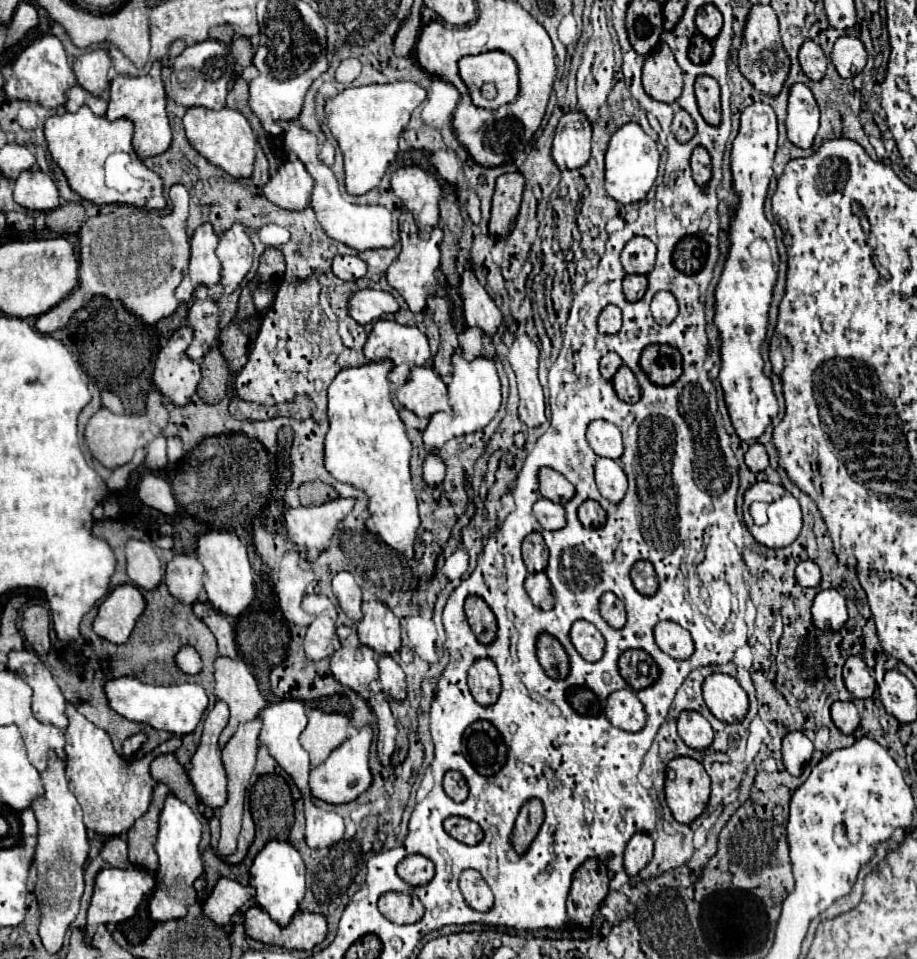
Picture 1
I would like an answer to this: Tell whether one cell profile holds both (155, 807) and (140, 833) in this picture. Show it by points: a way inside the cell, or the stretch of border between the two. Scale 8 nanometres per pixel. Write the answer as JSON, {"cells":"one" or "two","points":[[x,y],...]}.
{"cells":"one","points":[[148,822]]}

